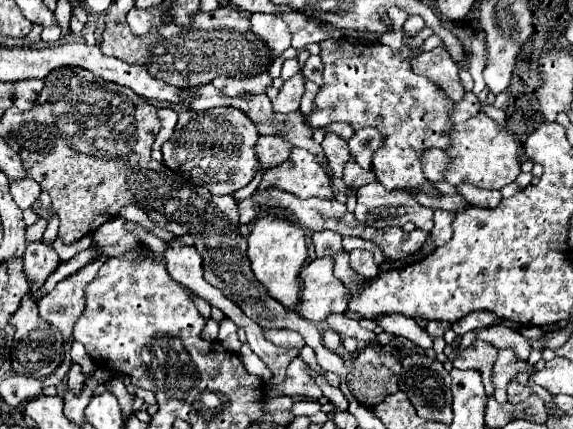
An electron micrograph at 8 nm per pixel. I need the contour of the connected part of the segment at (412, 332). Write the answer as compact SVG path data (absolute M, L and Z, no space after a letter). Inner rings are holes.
M386 314L386 318L378 318L378 326L384 332L404 336L404 338L412 340L416 346L420 346L424 350L432 348L432 338L412 318L406 318L402 314Z

